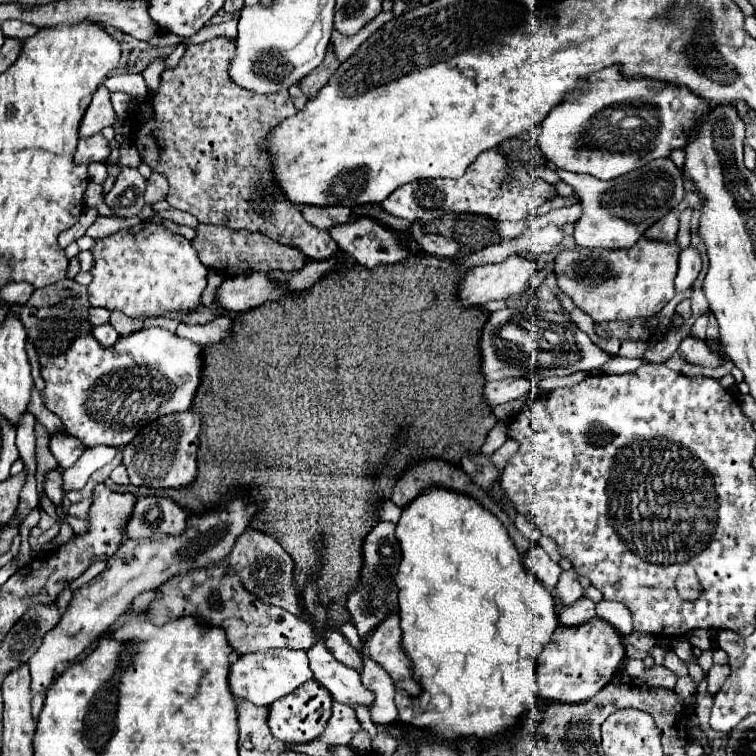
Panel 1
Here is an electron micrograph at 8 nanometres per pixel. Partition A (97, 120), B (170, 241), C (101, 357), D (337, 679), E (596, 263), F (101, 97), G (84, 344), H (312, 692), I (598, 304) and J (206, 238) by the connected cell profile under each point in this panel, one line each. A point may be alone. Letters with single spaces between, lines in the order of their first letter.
A F
B
C G
D
E I
H
J

